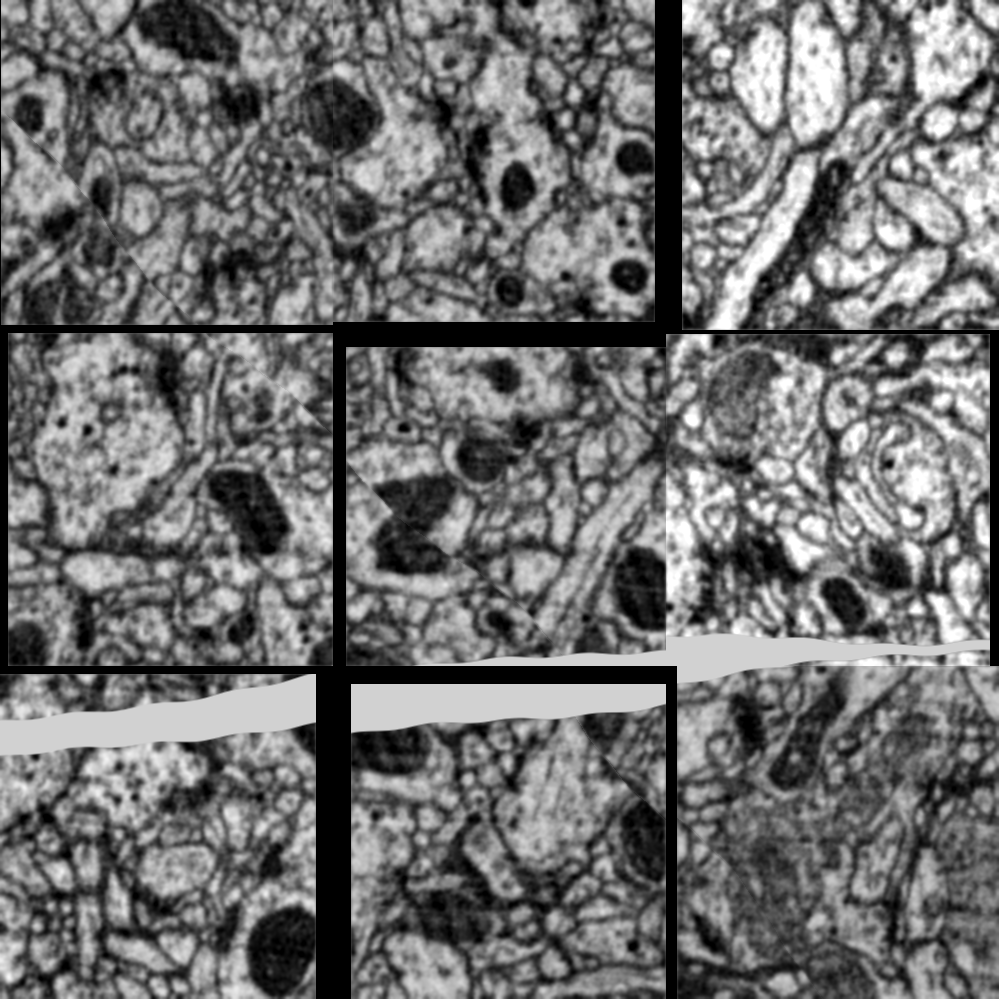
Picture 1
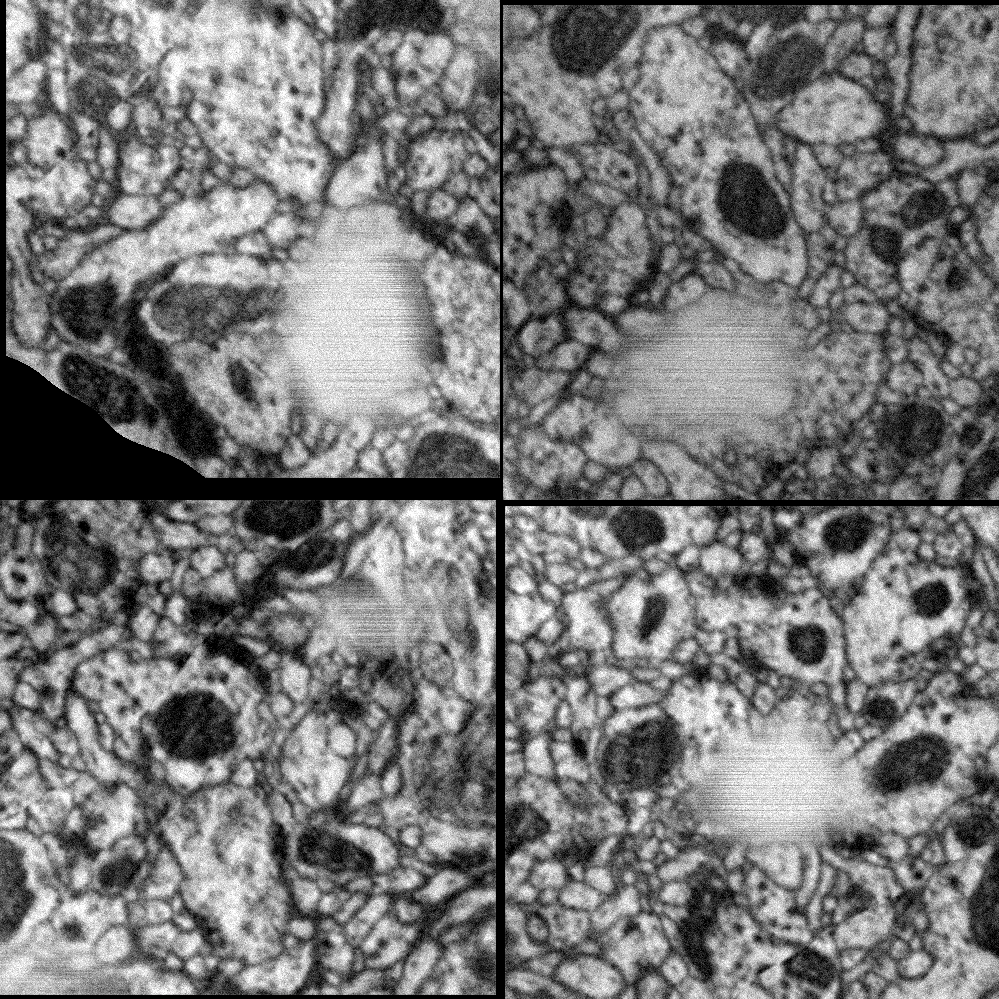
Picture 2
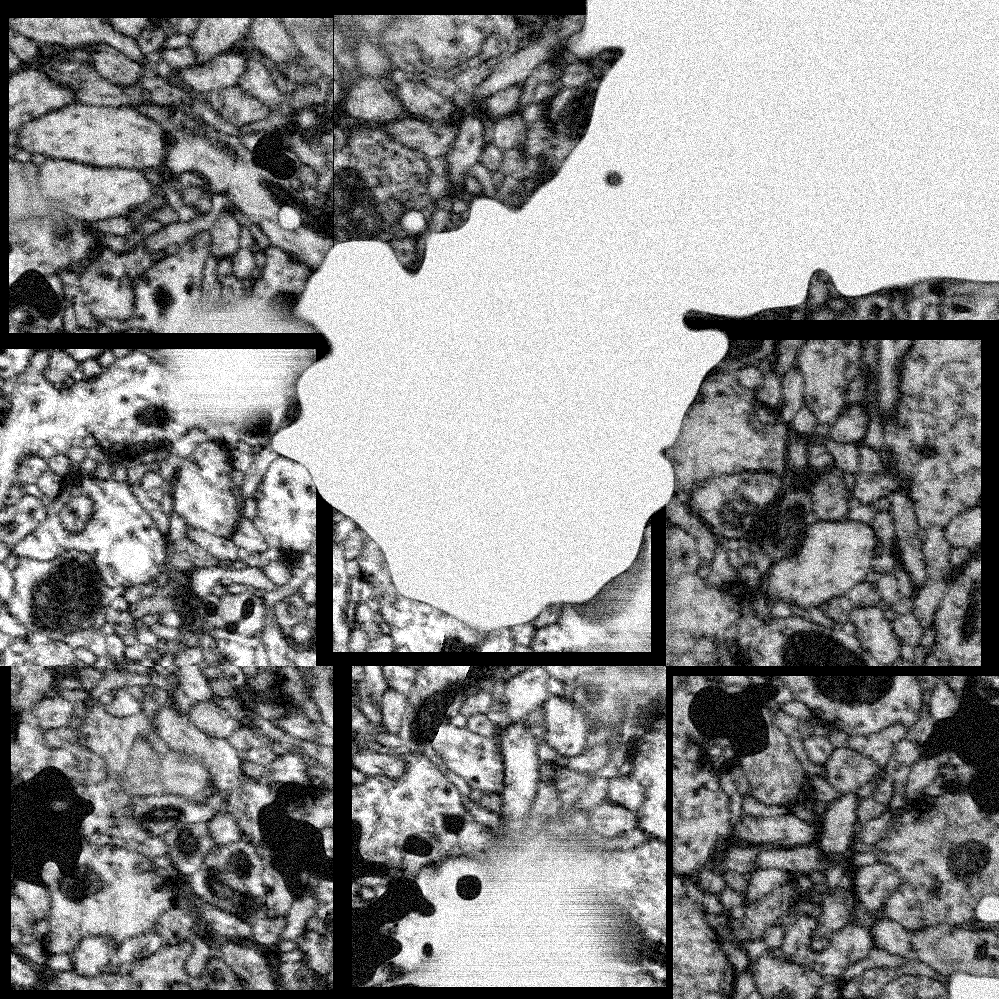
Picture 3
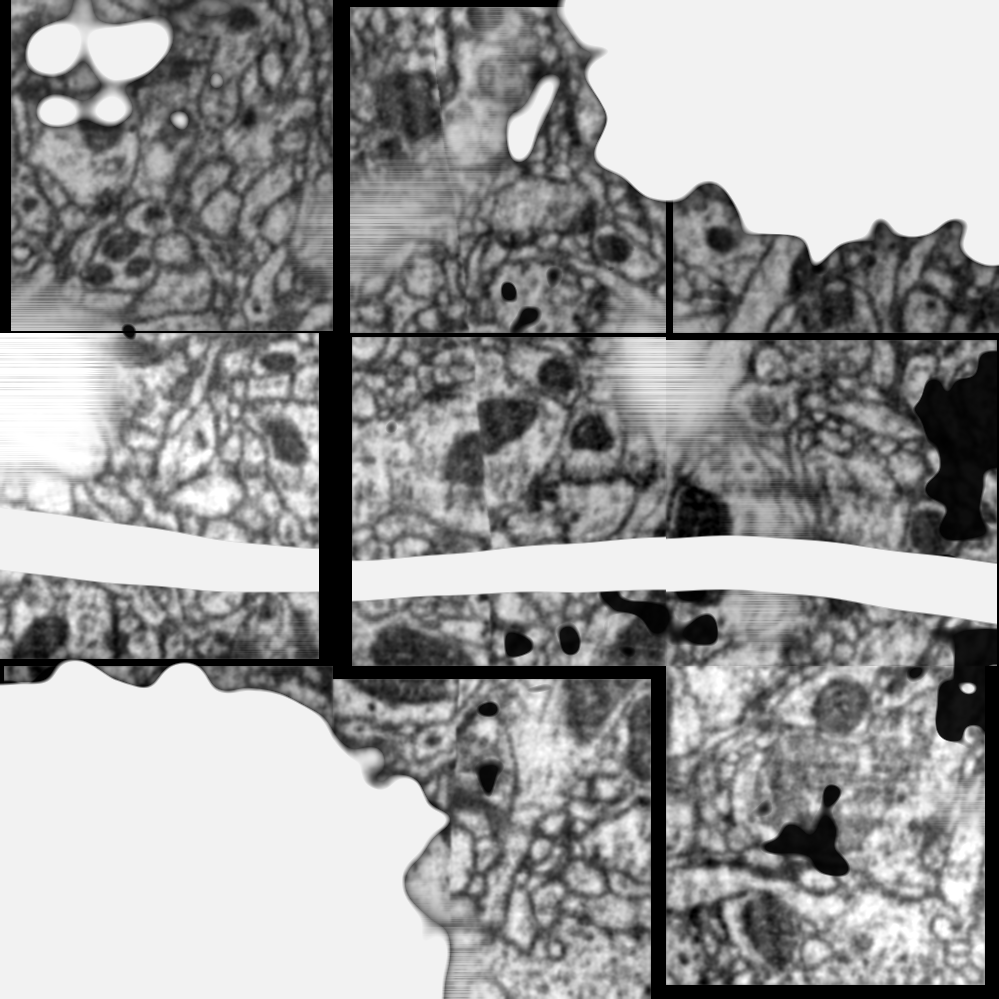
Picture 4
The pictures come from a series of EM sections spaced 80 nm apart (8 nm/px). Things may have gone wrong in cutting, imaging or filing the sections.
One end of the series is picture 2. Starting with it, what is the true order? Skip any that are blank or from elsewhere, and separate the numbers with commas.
2, 1, 3, 4

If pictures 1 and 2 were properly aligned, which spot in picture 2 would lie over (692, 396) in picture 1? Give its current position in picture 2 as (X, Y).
(49, 593)

